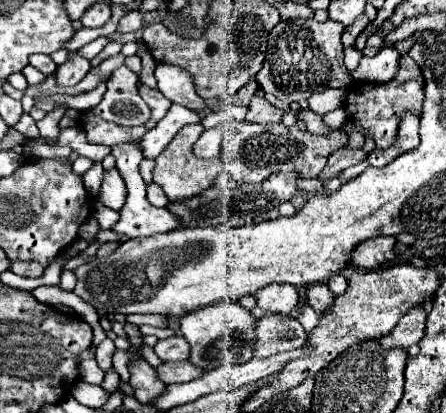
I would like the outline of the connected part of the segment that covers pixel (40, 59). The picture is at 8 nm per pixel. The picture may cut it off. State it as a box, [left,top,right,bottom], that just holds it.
[30,54,56,76]

